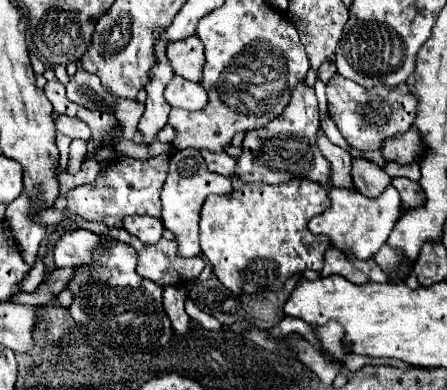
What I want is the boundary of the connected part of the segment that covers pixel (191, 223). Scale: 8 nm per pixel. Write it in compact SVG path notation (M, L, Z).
M180 150L174 152L170 158L170 172L166 178L166 184L162 188L162 222L164 228L176 234L178 242L178 254L180 256L198 256L200 244L198 244L198 220L200 220L200 208L204 200L210 194L228 194L232 192L230 178L224 178L222 174L210 172L208 166L204 166L204 158L200 158L198 150Z

